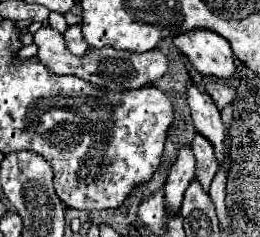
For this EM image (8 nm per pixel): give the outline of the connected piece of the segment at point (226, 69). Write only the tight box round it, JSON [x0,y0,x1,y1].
[173,29,235,77]

